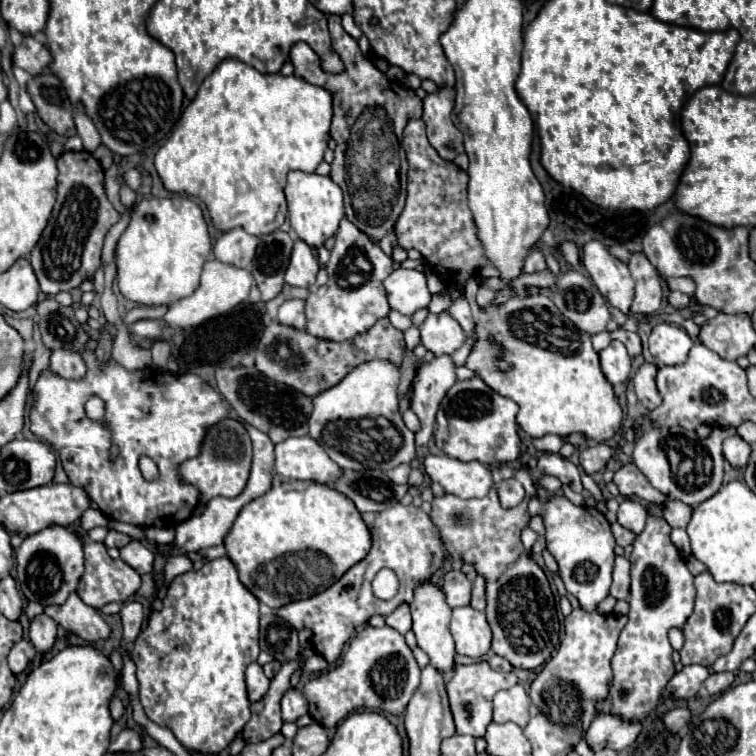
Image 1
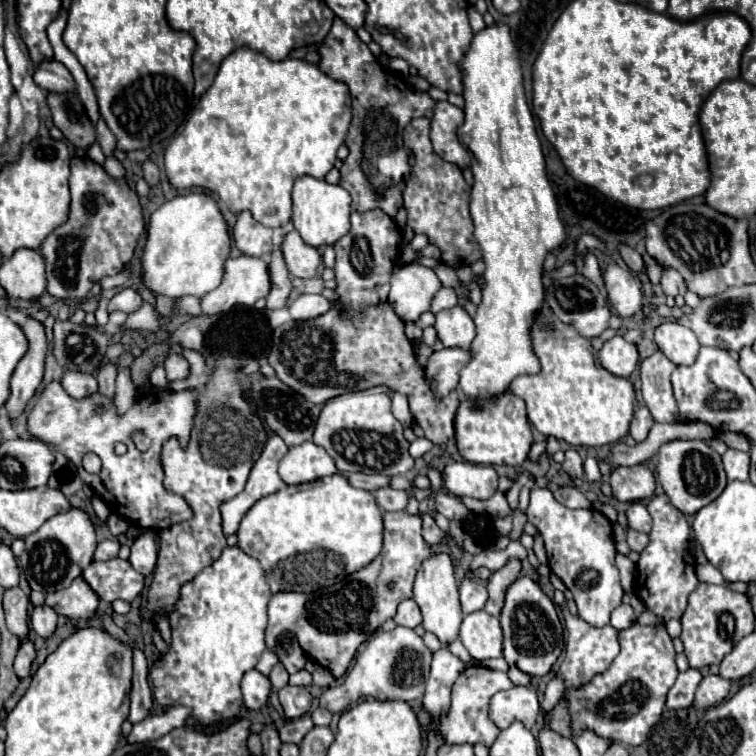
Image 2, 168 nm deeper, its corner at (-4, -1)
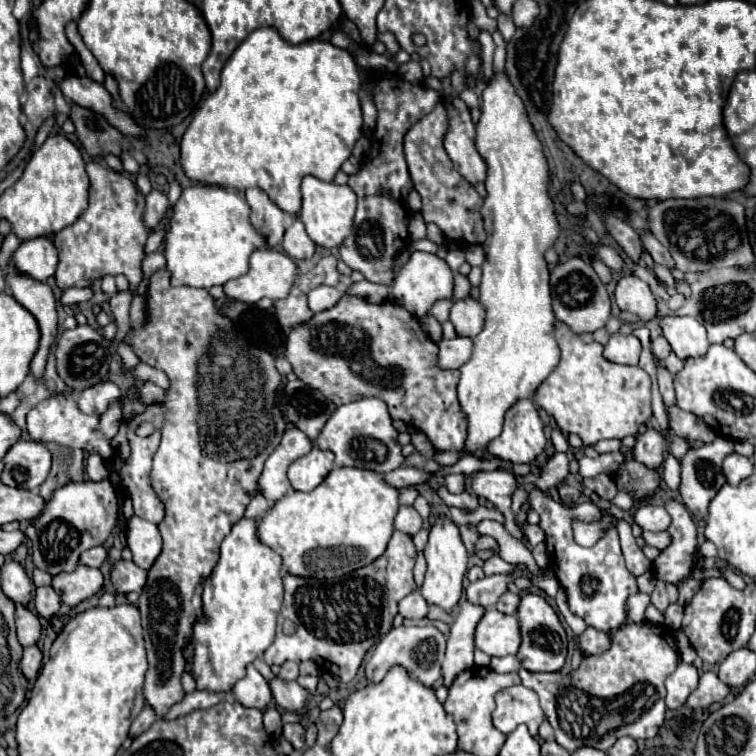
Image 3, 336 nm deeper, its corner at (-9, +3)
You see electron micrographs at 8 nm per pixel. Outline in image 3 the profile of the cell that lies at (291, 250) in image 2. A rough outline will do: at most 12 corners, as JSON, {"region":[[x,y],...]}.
{"region":[[299,219],[285,231],[283,251],[295,261],[311,259],[315,243]]}

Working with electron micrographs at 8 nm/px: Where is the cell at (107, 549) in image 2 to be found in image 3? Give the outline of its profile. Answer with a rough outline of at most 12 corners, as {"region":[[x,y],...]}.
{"region":[[103,545],[83,553],[81,563],[101,567],[107,559]]}

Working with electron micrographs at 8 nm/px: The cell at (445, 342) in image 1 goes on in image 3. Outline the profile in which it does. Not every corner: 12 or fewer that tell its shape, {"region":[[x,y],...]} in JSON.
{"region":[[471,297],[455,301],[449,321],[473,339],[483,329],[483,307]]}

